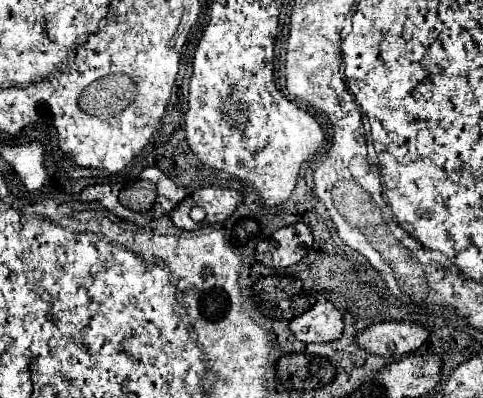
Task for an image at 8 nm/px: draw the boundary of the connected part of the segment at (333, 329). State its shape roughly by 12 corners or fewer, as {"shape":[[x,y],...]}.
{"shape":[[325,295],[289,321],[305,343],[341,337],[343,319]]}

